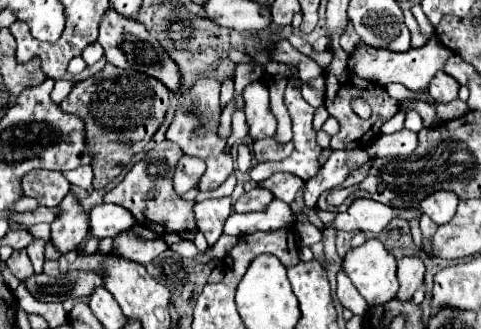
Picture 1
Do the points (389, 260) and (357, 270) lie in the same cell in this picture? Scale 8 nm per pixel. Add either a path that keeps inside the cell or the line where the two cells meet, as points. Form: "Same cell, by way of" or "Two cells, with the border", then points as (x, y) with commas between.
Same cell, by way of (373, 272)

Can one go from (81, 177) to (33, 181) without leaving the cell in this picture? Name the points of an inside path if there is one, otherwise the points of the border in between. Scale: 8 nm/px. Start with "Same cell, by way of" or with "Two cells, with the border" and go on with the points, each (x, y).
Two cells, with the border (62, 172), (63, 177), (67, 178), (67, 181), (69, 181), (70, 185)

